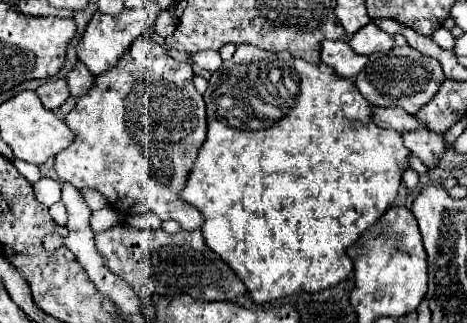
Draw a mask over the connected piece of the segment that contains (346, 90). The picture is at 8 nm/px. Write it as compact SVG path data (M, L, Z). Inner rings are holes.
M240 45L234 57L230 61L224 61L222 67L212 73L208 81L208 89L204 93L204 101L206 101L206 111L208 111L208 137L204 145L200 147L194 169L188 175L186 187L182 191L182 199L194 205L206 217L202 225L202 235L204 235L206 245L238 273L238 277L244 281L250 297L256 303L270 303L280 297L294 295L298 291L316 293L316 291L328 289L344 281L354 269L352 259L344 255L346 249L354 245L354 241L358 241L358 237L370 225L378 223L378 217L382 217L382 213L386 213L386 207L394 203L398 195L398 187L402 183L402 173L410 167L408 165L410 151L404 147L402 135L394 133L392 129L382 129L372 121L372 107L358 93L352 79L338 77L334 69L330 69L324 63L312 65L304 59L292 57L286 51L274 53L274 51L264 51L252 45ZM266 75L282 75L282 79L278 83L272 83L270 79L266 79Z

